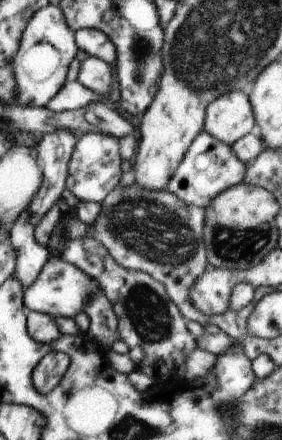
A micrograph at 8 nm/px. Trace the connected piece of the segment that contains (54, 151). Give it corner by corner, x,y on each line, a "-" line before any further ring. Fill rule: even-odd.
55,130
45,134
35,144
35,160
43,172
41,186
29,202
31,224
37,226
39,220
49,212
49,208
61,198
65,190
67,164
71,160
71,152
75,148
77,136
71,130

